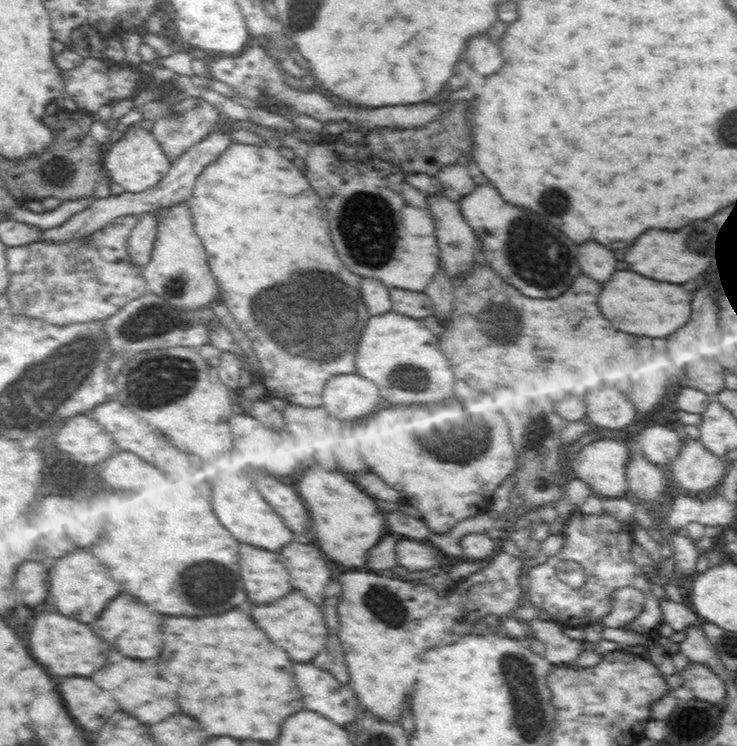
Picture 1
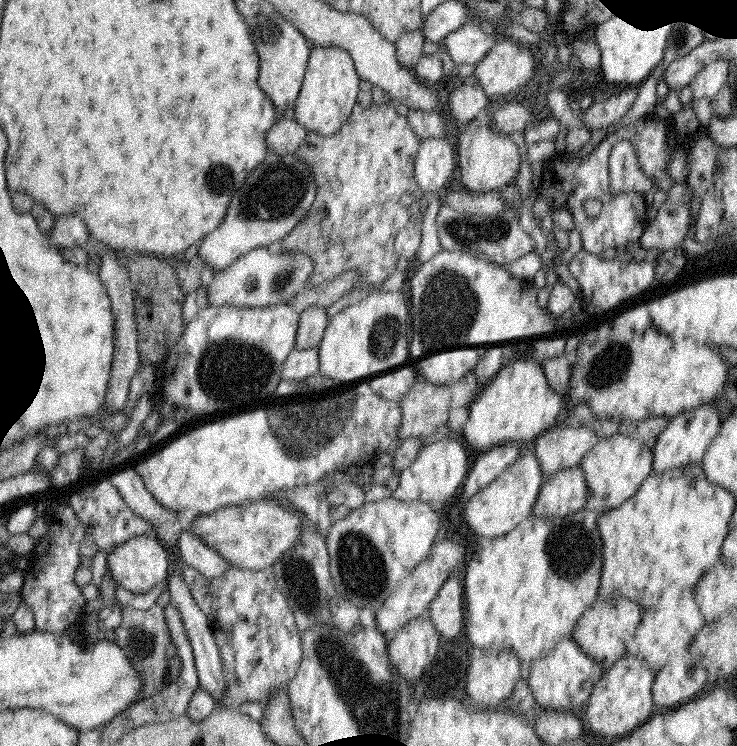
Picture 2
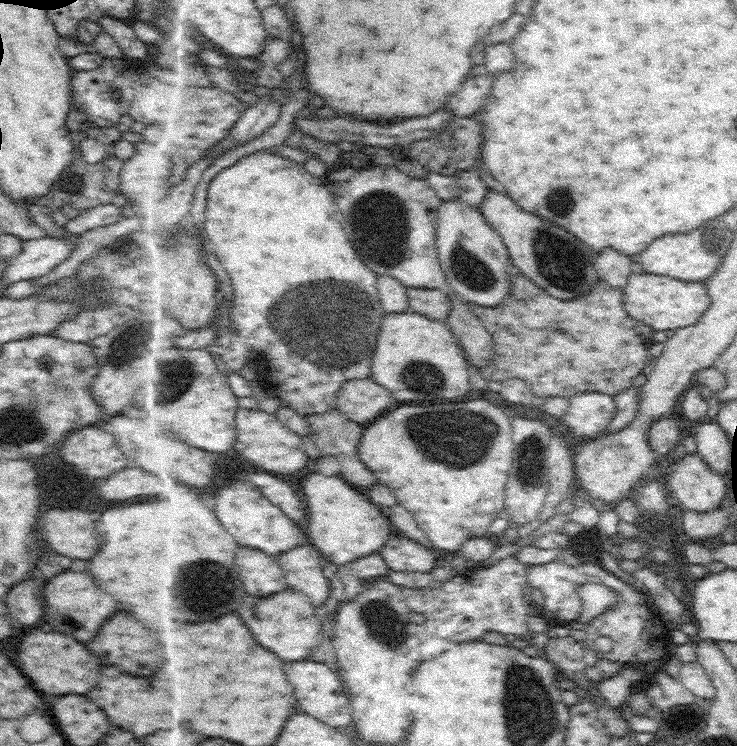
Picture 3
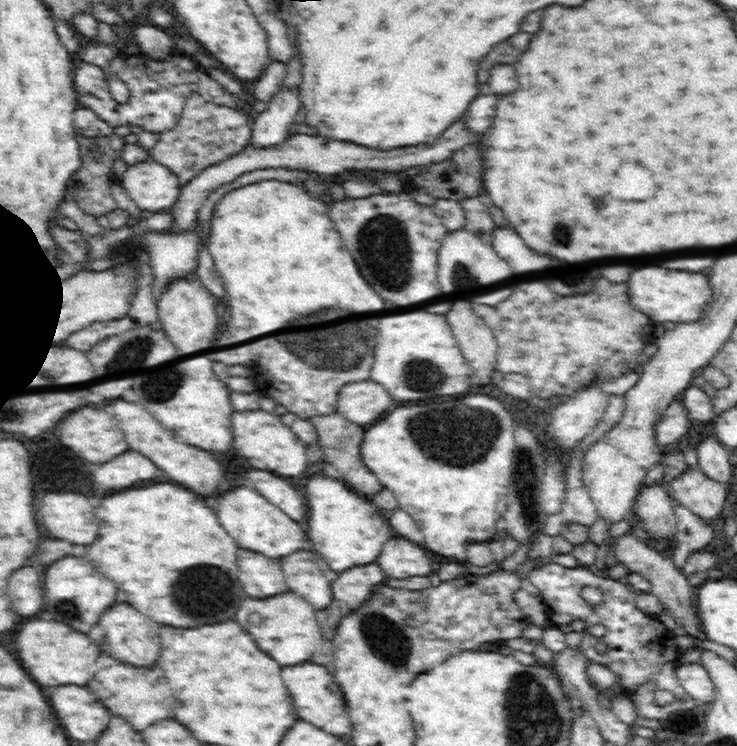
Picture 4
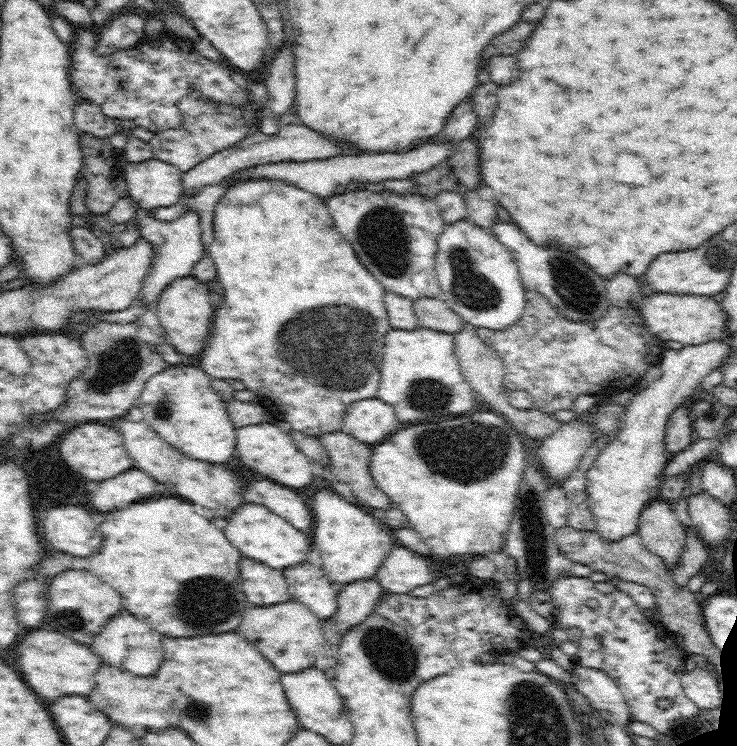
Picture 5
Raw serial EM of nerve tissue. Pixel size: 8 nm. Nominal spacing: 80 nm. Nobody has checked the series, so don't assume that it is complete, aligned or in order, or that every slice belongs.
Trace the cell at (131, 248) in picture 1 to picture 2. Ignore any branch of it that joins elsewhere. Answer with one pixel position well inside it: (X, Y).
(209, 562)

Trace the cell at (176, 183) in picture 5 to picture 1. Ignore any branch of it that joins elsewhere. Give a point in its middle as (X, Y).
(137, 162)

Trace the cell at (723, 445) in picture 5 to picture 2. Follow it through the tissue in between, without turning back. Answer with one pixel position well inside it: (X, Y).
(449, 15)

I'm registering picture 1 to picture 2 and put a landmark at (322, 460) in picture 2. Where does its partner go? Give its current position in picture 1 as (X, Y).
(258, 341)

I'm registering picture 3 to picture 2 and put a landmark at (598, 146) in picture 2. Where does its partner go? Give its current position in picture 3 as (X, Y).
(624, 572)

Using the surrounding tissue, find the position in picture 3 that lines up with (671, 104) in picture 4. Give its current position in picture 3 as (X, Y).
(668, 84)

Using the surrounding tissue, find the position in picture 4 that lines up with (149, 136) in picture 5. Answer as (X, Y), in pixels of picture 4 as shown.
(151, 144)

